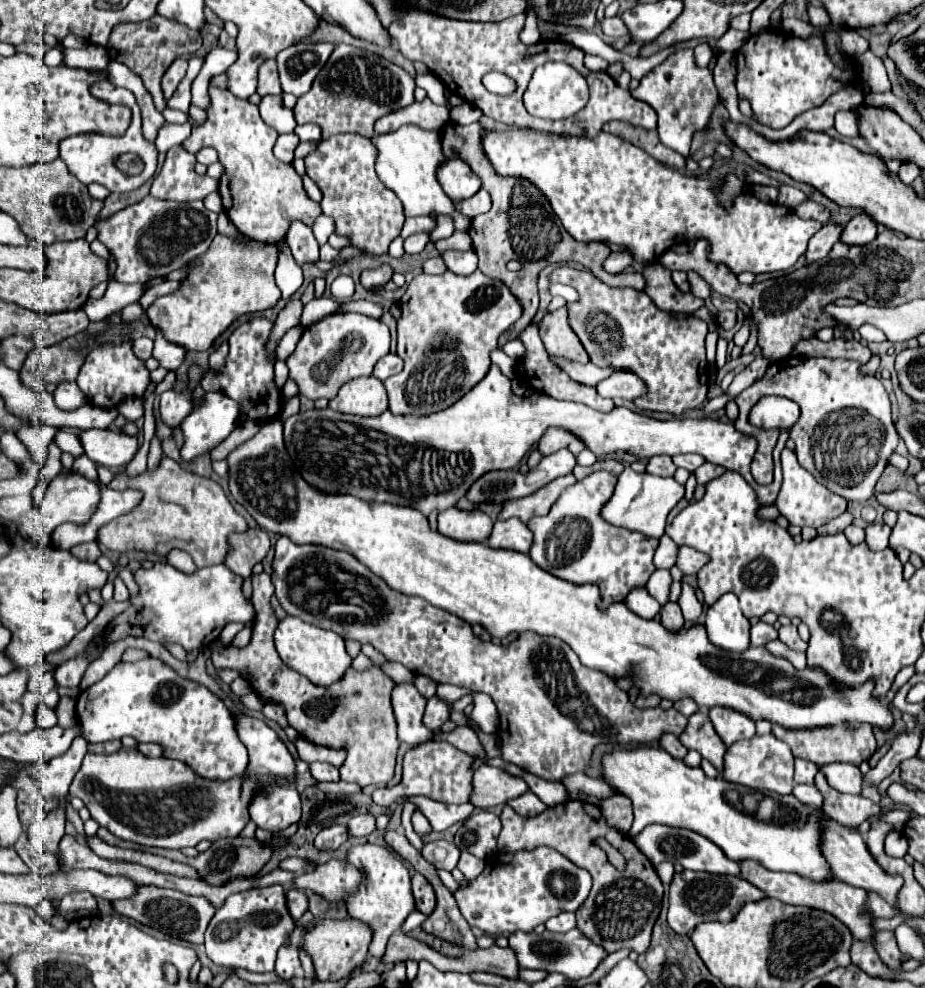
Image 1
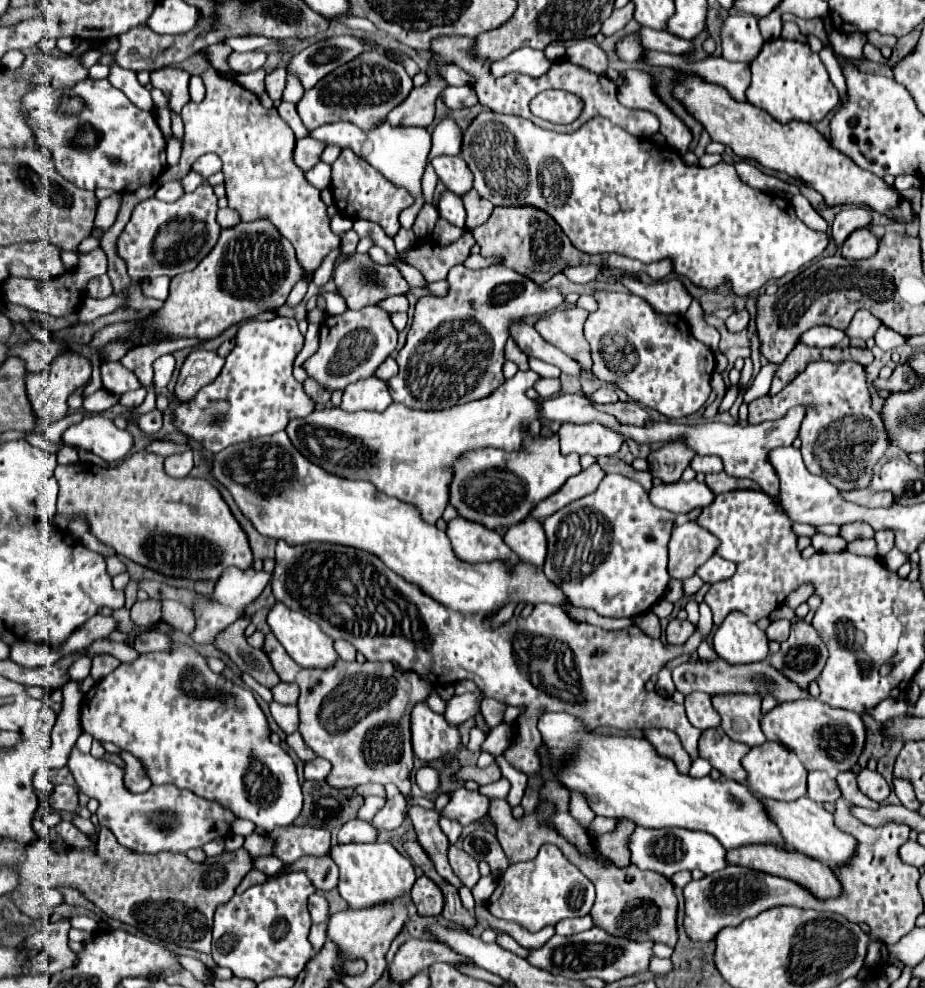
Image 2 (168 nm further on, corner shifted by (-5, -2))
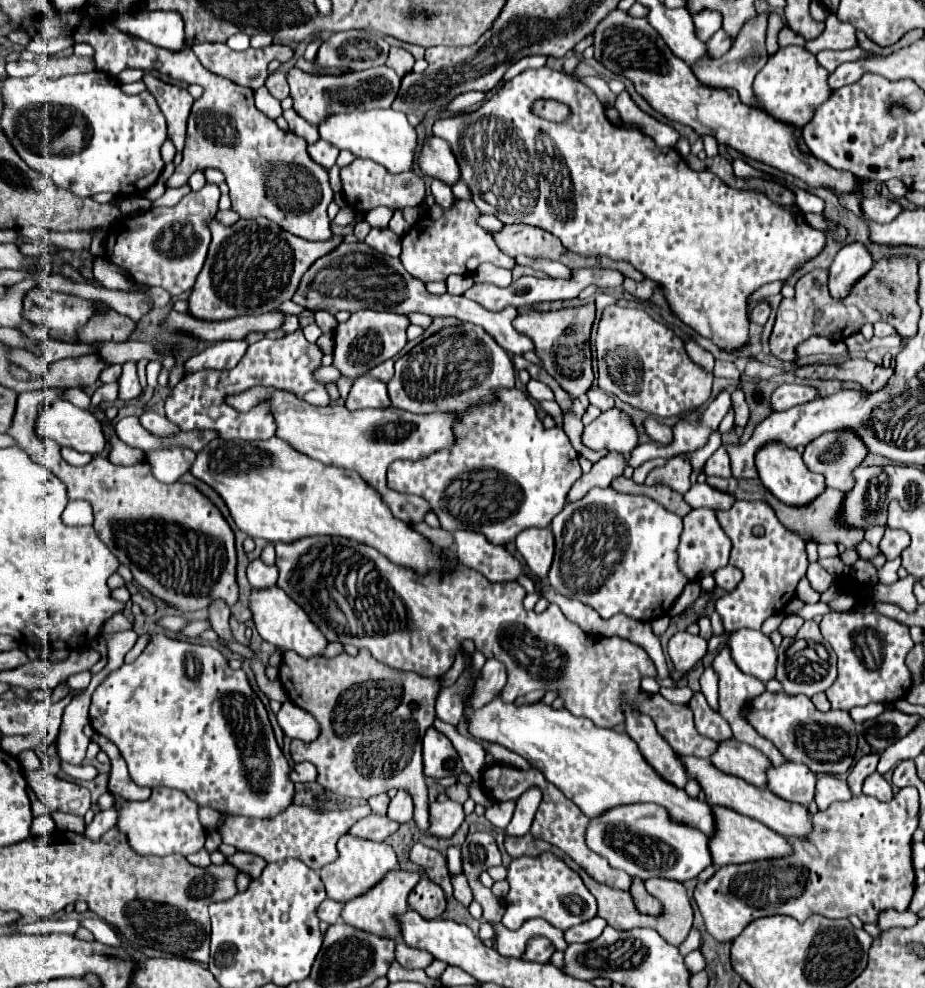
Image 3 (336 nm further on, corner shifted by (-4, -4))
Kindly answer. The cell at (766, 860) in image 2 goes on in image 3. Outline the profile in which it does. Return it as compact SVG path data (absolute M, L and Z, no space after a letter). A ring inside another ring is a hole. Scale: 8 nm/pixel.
M716 806L714 814L718 818L718 834L710 838L710 852L716 866L724 864L746 864L756 860L770 860L770 858L786 858L792 854L792 846L786 838L776 834L774 830L766 828L764 824L750 820L748 816L740 816L730 808Z

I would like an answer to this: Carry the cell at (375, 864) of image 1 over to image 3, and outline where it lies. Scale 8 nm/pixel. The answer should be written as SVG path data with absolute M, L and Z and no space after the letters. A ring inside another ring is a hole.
M344 834L338 840L338 858L332 864L318 870L318 874L326 886L326 894L336 902L346 904L348 900L366 894L366 890L374 888L388 872L398 870L398 868L400 868L400 864L398 864L398 858L396 858L392 846L388 846L384 842L378 844L378 842L370 842L370 840L362 840L362 838Z

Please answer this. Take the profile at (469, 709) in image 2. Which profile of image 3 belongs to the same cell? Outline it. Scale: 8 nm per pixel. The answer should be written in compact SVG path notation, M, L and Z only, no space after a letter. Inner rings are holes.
M486 660L484 668L480 670L480 676L474 682L474 690L470 694L468 706L478 710L492 702L494 696L500 694L502 686L506 684L506 670L498 660Z

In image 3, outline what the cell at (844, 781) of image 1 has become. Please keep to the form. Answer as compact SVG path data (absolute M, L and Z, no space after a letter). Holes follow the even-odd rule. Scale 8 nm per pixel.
M874 772L870 774L866 780L864 780L864 786L862 786L862 792L866 796L874 796L876 800L880 802L890 802L892 800L892 786L884 780L882 774Z

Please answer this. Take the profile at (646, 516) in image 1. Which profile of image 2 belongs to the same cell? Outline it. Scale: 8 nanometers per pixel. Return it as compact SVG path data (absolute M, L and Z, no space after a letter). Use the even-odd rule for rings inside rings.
M691 480L653 486L649 498L657 508L665 508L669 512L675 512L677 516L685 516L693 508L705 508L707 504L711 504L711 500L715 500L715 494L711 492L711 488L707 488L707 484Z

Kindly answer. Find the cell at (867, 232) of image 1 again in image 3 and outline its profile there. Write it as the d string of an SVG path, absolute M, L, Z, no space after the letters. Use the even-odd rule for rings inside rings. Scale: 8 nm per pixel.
M850 242L846 244L834 258L830 266L830 292L834 296L846 296L850 292L850 286L870 270L874 264L872 254L868 252L866 244L862 242Z

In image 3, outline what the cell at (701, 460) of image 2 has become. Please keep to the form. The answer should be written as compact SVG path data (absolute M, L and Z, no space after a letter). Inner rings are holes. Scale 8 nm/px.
M718 448L706 462L704 466L704 474L706 476L720 476L720 478L730 478L730 458L726 454L726 450Z

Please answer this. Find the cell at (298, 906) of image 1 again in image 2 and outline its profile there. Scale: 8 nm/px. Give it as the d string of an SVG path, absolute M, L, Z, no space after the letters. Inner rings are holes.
M313 894L309 898L309 912L311 912L313 924L327 922L329 920L329 902L321 894Z

